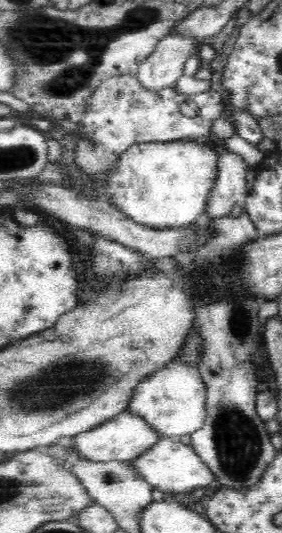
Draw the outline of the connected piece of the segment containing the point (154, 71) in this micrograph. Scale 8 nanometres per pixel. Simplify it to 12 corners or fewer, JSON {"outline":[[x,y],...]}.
{"outline":[[166,35],[136,77],[155,90],[175,85],[201,38]]}

